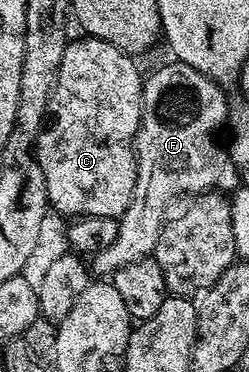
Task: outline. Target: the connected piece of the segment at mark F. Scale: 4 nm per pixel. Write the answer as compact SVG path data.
M171 60L171 63L165 66L159 66L150 75L149 73L144 77L143 80L143 115L139 121L139 133L135 135L135 152L137 155L137 184L135 185L135 191L131 197L131 203L129 208L125 213L119 218L119 231L117 232L117 240L113 240L113 244L109 244L109 248L105 248L101 252L97 252L90 259L89 269L90 273L95 276L114 276L121 268L125 268L125 264L133 264L134 262L140 262L143 258L149 258L154 255L155 245L157 240L161 236L165 223L168 221L169 213L167 214L167 209L170 208L171 202L183 195L191 194L190 196L198 196L202 193L206 193L214 186L219 178L223 174L224 168L227 168L229 162L229 154L226 147L219 146L219 132L224 130L226 124L228 123L231 111L231 104L228 104L227 98L222 91L224 90L220 83L213 81L209 77L205 77L203 73L197 72L195 68L190 68L190 66L184 64L178 60Z

